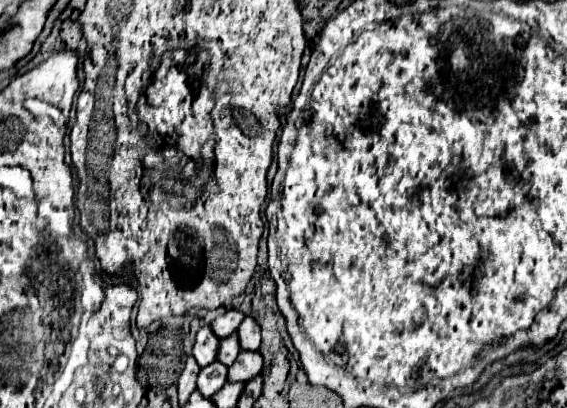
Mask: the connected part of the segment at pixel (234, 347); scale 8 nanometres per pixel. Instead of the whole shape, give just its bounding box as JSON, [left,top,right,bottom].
[218,333,242,365]

